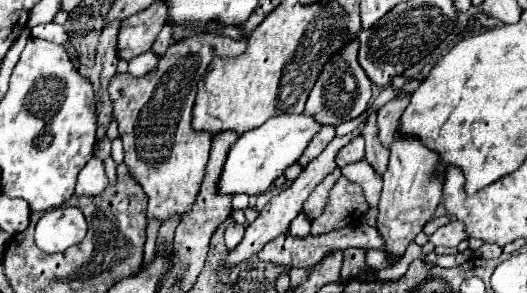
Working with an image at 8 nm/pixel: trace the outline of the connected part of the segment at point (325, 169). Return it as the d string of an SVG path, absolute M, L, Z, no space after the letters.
M365 118L361 120L361 124L359 124L351 134L335 136L335 138L329 142L329 146L327 146L327 148L325 148L325 150L323 150L323 152L321 152L313 162L309 162L309 164L307 164L307 168L303 168L303 170L301 170L299 178L297 178L289 188L281 190L279 194L275 194L275 196L267 202L267 206L259 212L257 220L249 224L249 228L247 228L245 238L241 240L241 244L239 244L235 250L231 250L231 252L229 252L229 256L227 256L227 266L239 264L241 260L245 260L245 258L249 258L249 256L257 254L257 252L259 252L267 242L271 242L273 238L277 238L279 234L285 234L285 232L289 230L291 220L293 220L297 214L301 214L301 212L303 212L303 202L309 198L309 194L315 190L315 186L317 186L317 184L321 184L321 182L323 182L323 178L325 178L325 176L329 176L329 174L337 168L337 164L335 164L335 156L337 156L337 152L339 152L347 142L351 142L351 140L353 140L353 136L361 136L363 128L365 128Z

